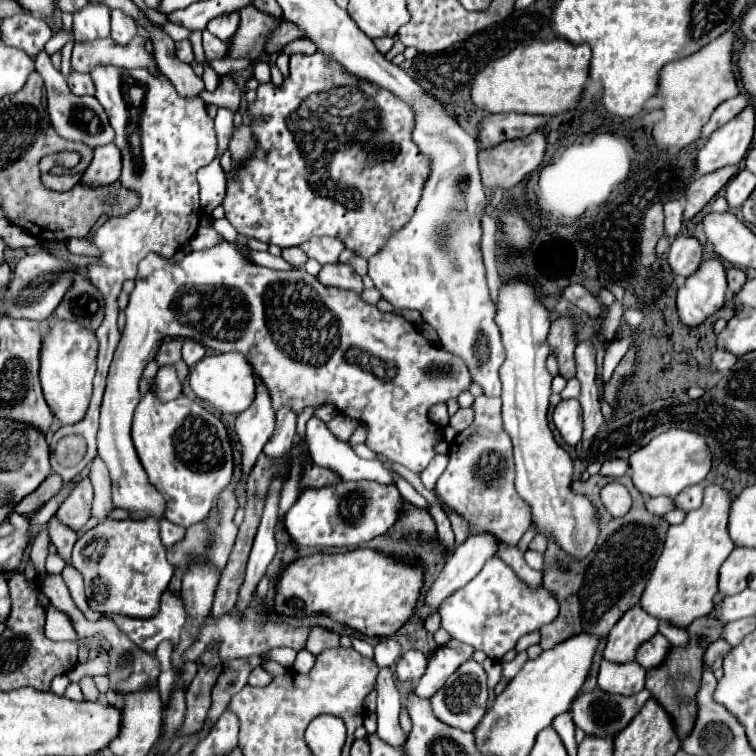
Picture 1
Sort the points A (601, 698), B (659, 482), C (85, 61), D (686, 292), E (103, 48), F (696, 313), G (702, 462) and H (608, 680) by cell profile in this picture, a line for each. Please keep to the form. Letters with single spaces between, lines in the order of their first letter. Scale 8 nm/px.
A
B G
C E
D F
H

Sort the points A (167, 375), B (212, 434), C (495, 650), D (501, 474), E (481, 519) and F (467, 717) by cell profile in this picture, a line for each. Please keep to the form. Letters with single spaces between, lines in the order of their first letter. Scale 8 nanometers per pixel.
A
B
C
D E
F

